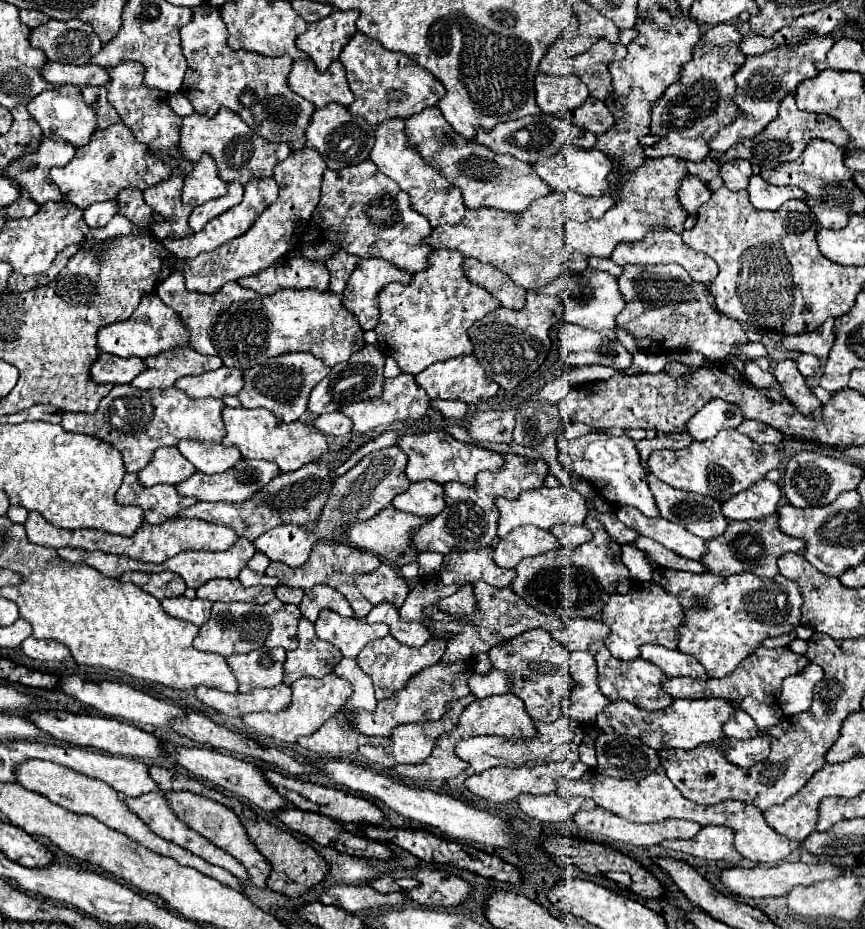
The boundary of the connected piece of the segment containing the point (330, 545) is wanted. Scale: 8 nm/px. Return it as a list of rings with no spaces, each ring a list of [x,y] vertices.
[[[324,541],[324,543],[318,543],[310,555],[310,559],[302,565],[302,567],[288,567],[284,563],[276,563],[272,561],[266,569],[266,575],[272,575],[272,577],[278,577],[282,585],[286,587],[302,587],[302,589],[312,589],[314,585],[330,585],[332,589],[340,591],[352,605],[356,617],[364,619],[372,605],[370,601],[366,601],[358,589],[354,589],[354,583],[352,583],[352,575],[354,573],[370,573],[374,571],[374,567],[380,565],[380,559],[374,555],[374,553],[368,553],[368,551],[362,551],[362,549],[356,549],[356,547],[350,547],[350,545],[344,545],[344,543],[334,543],[334,541]]]

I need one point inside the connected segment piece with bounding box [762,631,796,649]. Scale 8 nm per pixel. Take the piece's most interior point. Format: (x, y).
(784, 640)

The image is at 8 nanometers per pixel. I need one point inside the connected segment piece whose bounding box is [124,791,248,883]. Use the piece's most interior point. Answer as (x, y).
(151, 808)

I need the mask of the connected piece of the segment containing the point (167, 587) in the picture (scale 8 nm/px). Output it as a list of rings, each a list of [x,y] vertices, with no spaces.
[[[172,571],[164,573],[124,573],[118,581],[134,583],[142,591],[154,595],[158,601],[168,597],[180,597],[186,591],[186,583]]]

